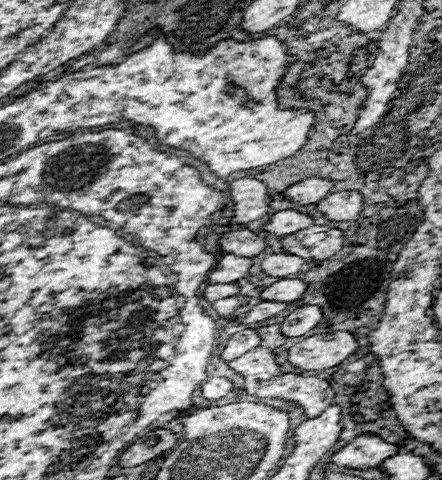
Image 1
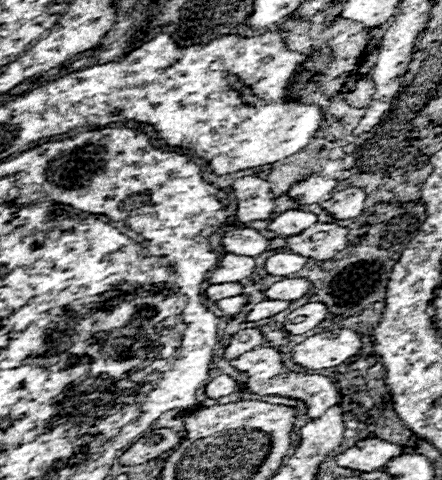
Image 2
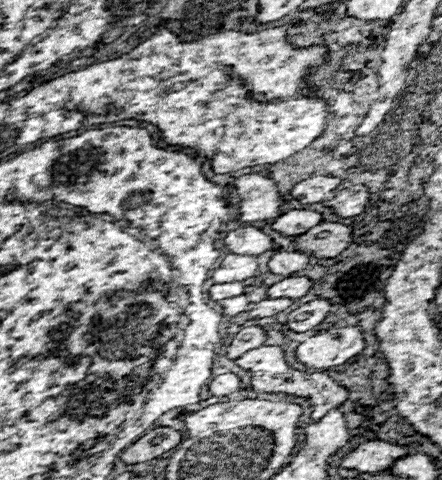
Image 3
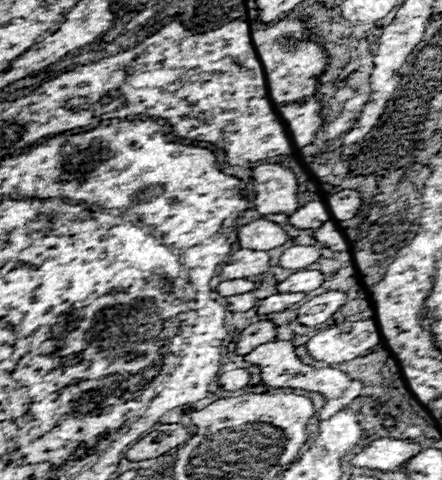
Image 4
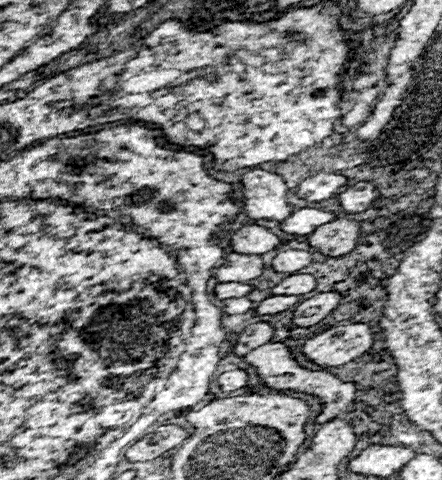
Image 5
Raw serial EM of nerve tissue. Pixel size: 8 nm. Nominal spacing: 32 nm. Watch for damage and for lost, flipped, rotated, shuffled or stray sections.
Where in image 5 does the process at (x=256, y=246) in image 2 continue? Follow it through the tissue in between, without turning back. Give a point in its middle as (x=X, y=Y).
(x=253, y=240)

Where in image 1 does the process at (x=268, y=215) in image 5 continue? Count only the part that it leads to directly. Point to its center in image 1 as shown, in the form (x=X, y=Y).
(x=253, y=201)

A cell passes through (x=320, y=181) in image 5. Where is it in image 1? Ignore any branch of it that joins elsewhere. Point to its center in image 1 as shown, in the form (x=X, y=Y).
(x=314, y=190)

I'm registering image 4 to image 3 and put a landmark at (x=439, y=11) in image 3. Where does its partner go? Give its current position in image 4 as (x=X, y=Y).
(x=428, y=16)

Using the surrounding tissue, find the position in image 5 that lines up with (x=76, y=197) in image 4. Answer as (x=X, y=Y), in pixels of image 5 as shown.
(x=70, y=200)

